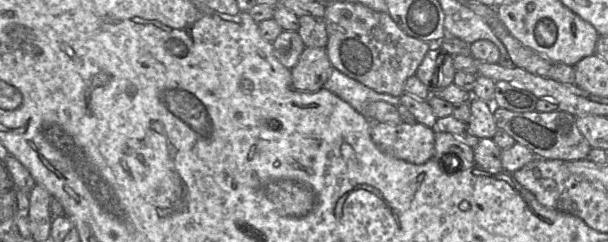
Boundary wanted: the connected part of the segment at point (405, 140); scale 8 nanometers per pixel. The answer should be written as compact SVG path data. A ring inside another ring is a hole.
M418 122L397 125L373 123L371 128L371 138L381 151L416 165L433 159L435 134L434 128Z

